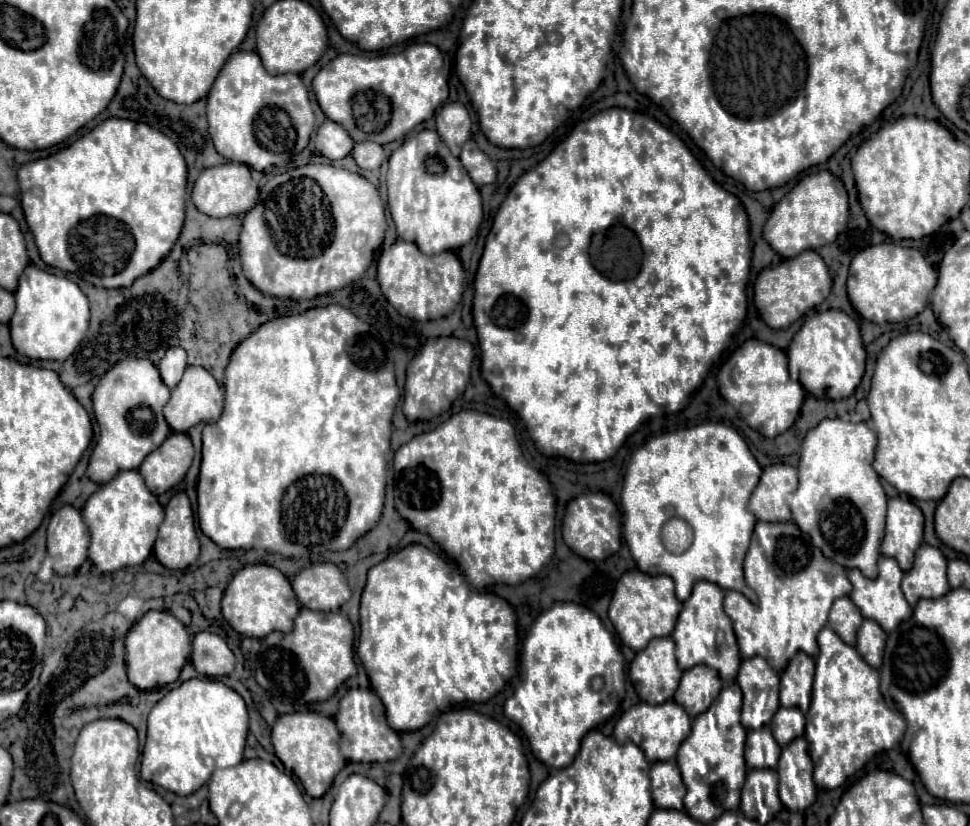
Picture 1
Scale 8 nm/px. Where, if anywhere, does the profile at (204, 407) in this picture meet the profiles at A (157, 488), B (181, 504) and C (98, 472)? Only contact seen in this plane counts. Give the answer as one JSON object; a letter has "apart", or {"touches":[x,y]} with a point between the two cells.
{"A":{"touches":[178,432]},"B":"apart","C":{"touches":[163,413]}}

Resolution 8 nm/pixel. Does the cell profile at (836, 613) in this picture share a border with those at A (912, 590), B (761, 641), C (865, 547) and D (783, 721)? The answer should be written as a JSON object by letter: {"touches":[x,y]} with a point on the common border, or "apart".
{"A":"apart","B":{"touches":[831,607]},"C":"apart","D":"apart"}

